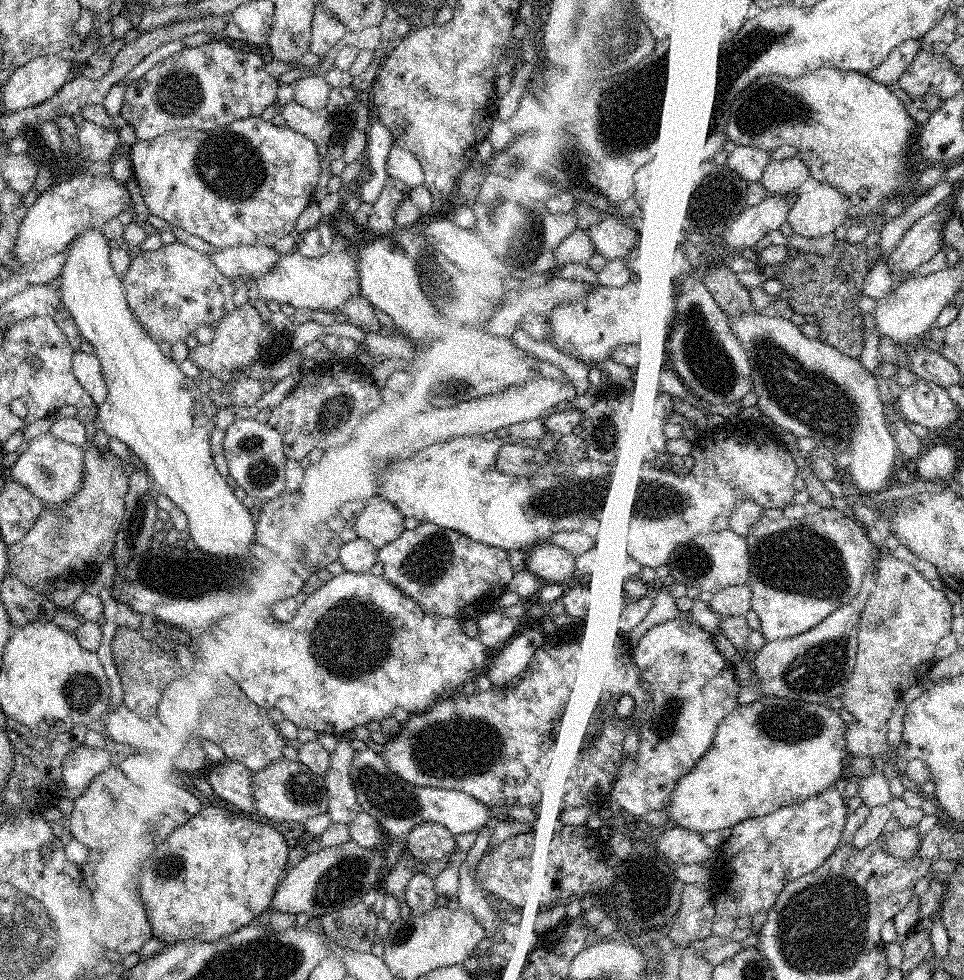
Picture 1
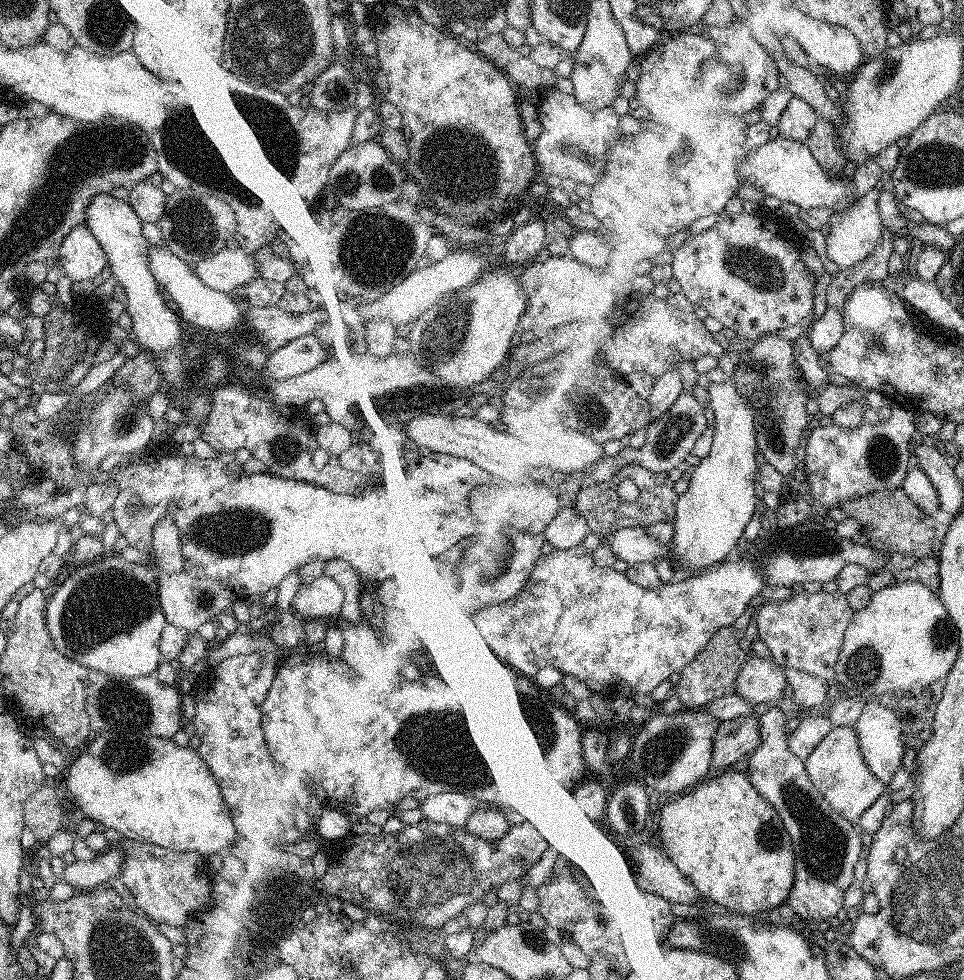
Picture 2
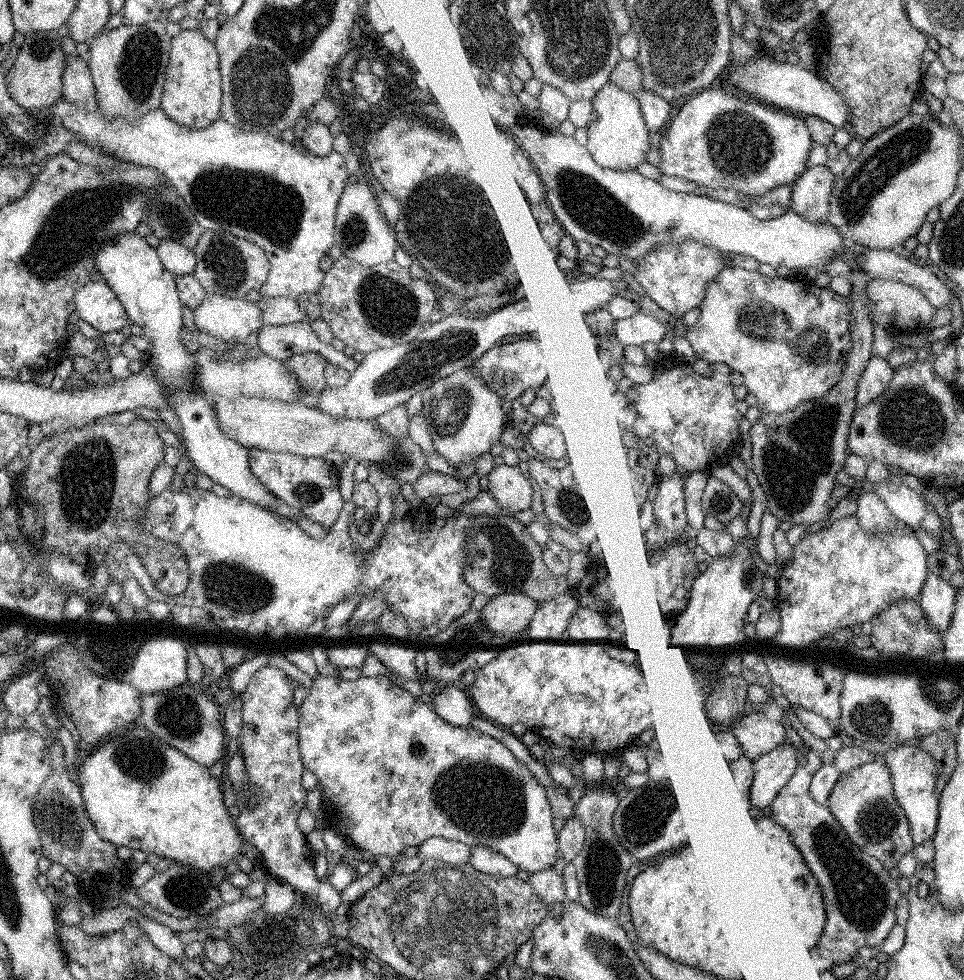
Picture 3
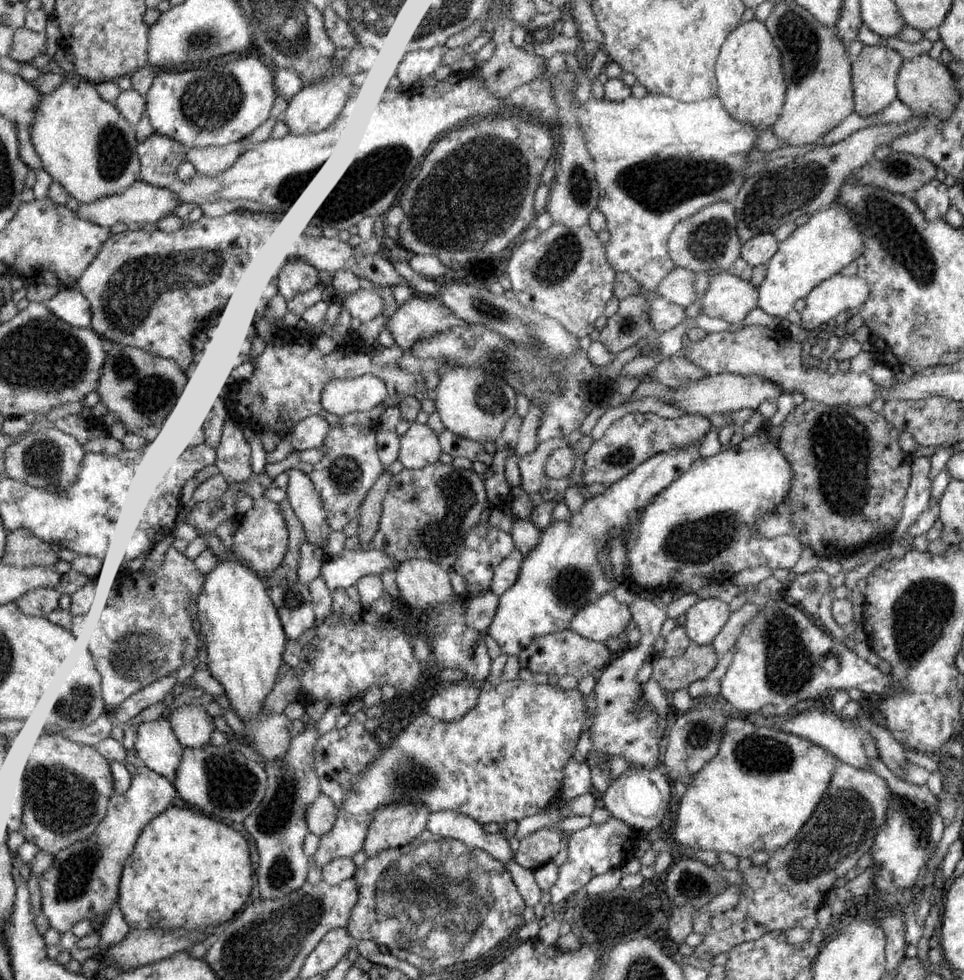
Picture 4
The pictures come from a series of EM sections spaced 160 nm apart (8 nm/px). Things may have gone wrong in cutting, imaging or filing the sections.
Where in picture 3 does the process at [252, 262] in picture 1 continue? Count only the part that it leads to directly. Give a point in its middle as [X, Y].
[643, 328]

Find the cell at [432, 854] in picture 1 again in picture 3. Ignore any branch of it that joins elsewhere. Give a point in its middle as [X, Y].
[484, 859]

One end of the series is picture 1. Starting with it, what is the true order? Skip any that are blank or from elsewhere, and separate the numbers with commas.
1, 2, 3, 4

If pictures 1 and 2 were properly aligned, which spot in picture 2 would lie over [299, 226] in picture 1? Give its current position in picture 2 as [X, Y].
[610, 226]

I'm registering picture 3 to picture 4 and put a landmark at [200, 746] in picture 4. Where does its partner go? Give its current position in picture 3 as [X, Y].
[739, 762]

